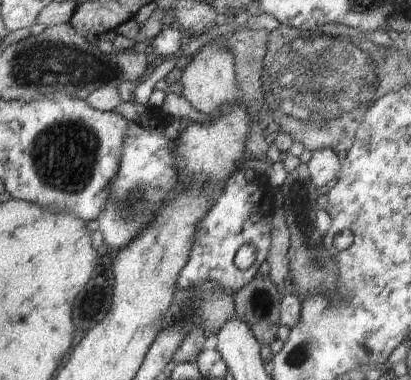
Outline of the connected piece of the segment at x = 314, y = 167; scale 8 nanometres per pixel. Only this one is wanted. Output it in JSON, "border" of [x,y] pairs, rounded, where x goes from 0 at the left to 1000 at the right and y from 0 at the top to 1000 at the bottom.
{"border":[[[803,389],[764,397],[745,432],[762,484],[776,503],[791,503],[822,463],[827,424],[820,403]]]}

